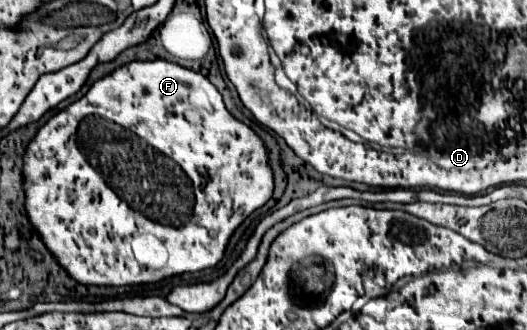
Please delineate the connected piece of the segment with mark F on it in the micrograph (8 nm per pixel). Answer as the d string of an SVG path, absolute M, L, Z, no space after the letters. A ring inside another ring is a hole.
M165 60L129 62L117 68L115 72L111 72L109 76L97 80L81 100L63 108L37 132L23 160L25 160L23 174L25 174L25 192L27 192L25 208L29 214L29 220L33 222L41 238L45 238L45 244L51 248L51 252L57 256L59 264L69 272L69 276L73 276L81 284L95 284L95 286L153 284L175 274L197 272L197 270L215 266L223 256L229 234L253 210L261 208L273 194L273 174L267 164L267 150L263 146L263 140L249 126L245 126L243 122L239 122L237 118L229 114L229 110L223 104L221 94L205 76L201 76L199 72L187 70L183 66L165 62ZM187 112L197 114L199 120L197 122L189 120L185 116Z

